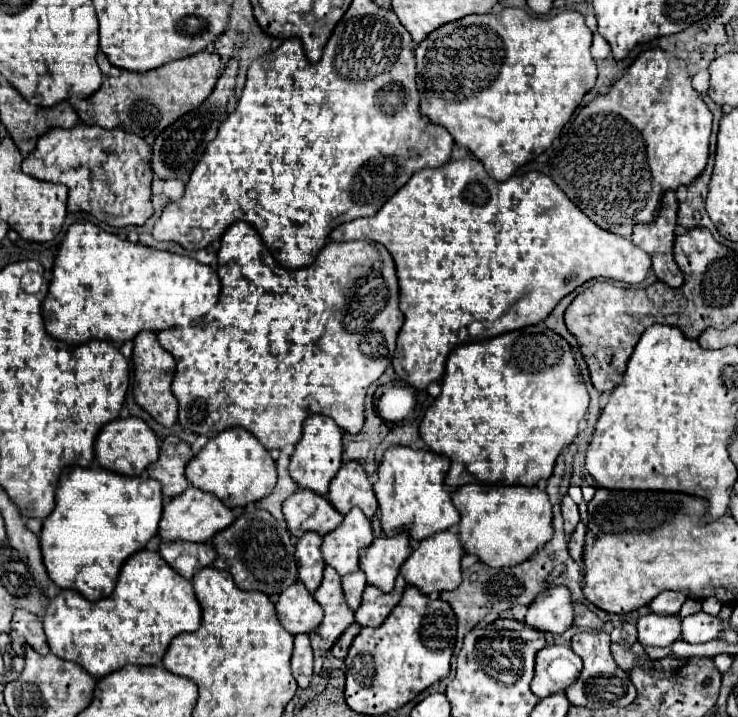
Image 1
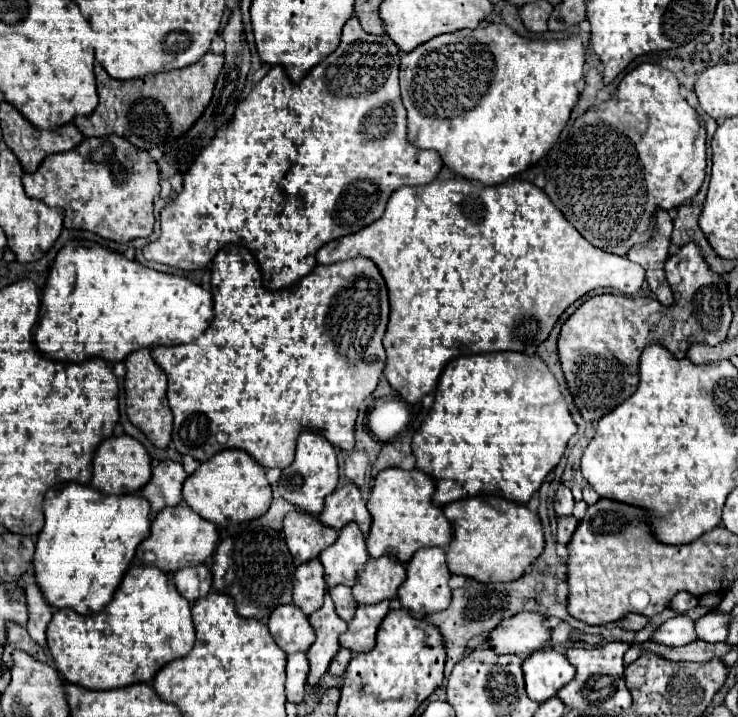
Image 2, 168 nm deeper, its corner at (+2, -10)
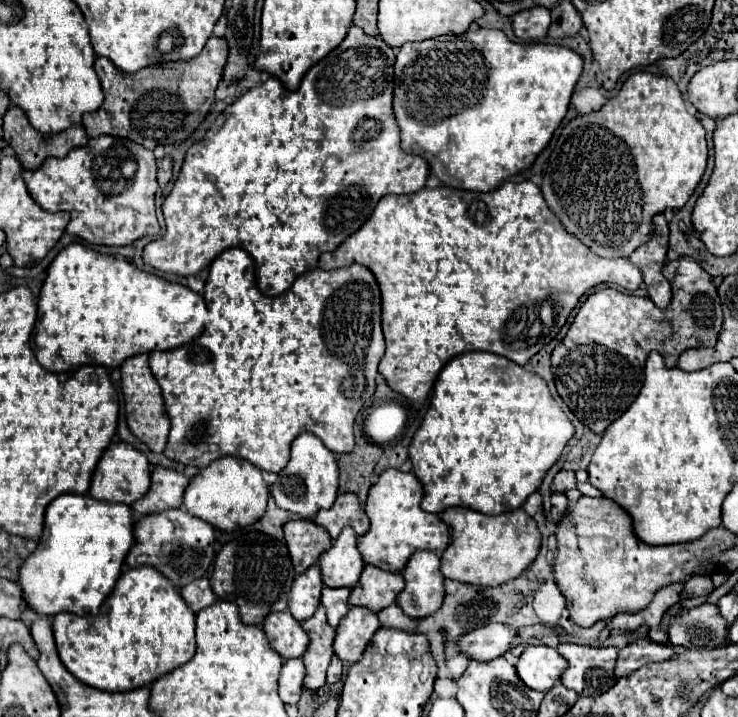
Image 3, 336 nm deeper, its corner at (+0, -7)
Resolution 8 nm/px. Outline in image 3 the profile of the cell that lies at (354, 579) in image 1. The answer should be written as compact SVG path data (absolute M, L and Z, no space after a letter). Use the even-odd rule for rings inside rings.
M324 587L322 589L322 605L326 607L326 615L328 615L330 625L336 627L340 623L340 619L350 611L348 597L350 597L350 589L346 589L346 587L342 587L342 589Z

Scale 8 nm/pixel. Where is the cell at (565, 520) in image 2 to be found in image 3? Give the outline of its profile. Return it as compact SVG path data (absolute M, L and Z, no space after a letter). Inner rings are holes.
M552 493L552 519L554 519L554 523L562 521L562 515L566 513L566 507L568 507L566 495Z

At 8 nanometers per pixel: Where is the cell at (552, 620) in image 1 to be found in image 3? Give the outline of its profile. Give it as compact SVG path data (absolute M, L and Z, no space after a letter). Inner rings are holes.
M490 623L486 627L474 629L460 639L462 653L478 661L490 661L508 653L514 645L518 631L504 623Z

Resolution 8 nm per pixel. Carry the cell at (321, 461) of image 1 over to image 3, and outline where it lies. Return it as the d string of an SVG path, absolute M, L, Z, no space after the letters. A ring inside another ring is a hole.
M302 433L292 443L292 457L278 473L278 481L272 489L278 507L296 513L300 519L314 519L320 509L330 509L338 495L338 465L336 455L312 433ZM300 481L302 483L300 483ZM300 483L300 487L298 487Z

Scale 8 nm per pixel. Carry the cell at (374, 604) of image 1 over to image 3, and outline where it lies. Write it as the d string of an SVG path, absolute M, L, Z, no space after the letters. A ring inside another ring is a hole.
M350 607L348 615L338 625L334 641L334 651L344 665L352 665L364 655L378 627L378 613L366 607Z

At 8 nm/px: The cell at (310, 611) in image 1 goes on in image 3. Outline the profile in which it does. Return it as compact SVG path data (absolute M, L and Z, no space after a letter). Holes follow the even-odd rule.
M290 611L270 613L264 621L264 631L270 645L284 657L302 657L308 647L308 635L302 625L290 615Z

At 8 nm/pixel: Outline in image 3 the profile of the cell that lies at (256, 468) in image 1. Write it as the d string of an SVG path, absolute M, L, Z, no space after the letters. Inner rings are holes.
M220 457L192 477L184 493L184 505L190 515L204 519L212 527L232 531L236 527L246 527L258 521L266 511L268 497L268 485L256 465L244 461L242 457Z

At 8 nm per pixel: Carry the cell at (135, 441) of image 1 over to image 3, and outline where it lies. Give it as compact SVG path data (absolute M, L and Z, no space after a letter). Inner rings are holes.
M118 441L112 443L102 459L96 465L92 483L90 483L90 495L100 501L110 501L110 503L128 503L132 505L136 499L140 499L150 487L150 463L142 451L138 451L134 445Z

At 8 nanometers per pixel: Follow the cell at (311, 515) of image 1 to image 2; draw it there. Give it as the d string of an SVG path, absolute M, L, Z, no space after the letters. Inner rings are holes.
M298 510L286 514L284 534L286 534L286 546L296 564L304 564L308 560L318 558L318 554L324 548L332 546L338 538L336 530L330 530L318 518Z

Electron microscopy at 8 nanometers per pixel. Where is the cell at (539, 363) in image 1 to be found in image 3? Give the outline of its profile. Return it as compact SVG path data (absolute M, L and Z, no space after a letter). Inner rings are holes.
M474 351L474 353L458 355L440 371L436 387L434 387L434 395L432 395L432 405L426 411L420 429L414 433L414 443L410 443L410 459L414 461L414 475L424 485L422 509L426 509L430 513L442 513L448 507L470 507L470 509L476 509L476 511L488 513L488 515L498 515L508 509L518 509L524 505L528 495L532 495L540 487L544 475L560 459L560 455L562 455L566 443L572 439L572 435L574 435L574 425L564 415L564 411L556 405L546 381L540 375L536 375L534 371L528 371L526 367L522 367L502 355L494 355L494 353Z

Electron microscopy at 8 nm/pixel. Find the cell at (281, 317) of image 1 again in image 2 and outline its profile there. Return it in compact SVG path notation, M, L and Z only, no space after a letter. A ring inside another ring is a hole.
M232 246L228 250L226 248L220 250L216 254L216 258L212 260L210 284L212 284L212 300L214 300L214 320L208 326L208 330L188 344L178 344L178 346L168 346L168 348L166 346L152 348L154 362L164 370L164 374L168 378L166 398L168 398L168 406L174 414L174 432L172 432L174 448L180 454L188 454L188 456L196 458L198 462L206 462L208 458L212 458L220 450L236 448L236 450L248 452L260 466L280 468L280 470L284 470L294 460L296 438L304 430L310 430L310 432L324 436L332 446L338 446L342 450L352 450L354 448L354 422L358 416L358 408L374 392L378 378L380 378L384 364L386 364L382 338L386 332L390 306L388 306L386 284L378 272L376 264L370 262L368 258L354 258L354 260L346 260L346 262L338 262L338 264L330 264L330 266L318 264L308 276L300 278L292 288L270 292L270 290L264 290L264 286L262 286L256 258L248 250Z

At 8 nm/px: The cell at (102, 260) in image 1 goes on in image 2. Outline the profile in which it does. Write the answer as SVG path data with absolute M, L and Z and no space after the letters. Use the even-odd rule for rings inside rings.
M68 246L62 248L50 270L42 304L38 328L34 334L36 348L44 358L52 362L80 364L90 358L102 358L108 364L124 360L128 354L140 348L176 346L188 344L200 336L212 322L212 296L202 286L190 282L184 276L162 274L134 260L126 260L118 252L110 252L98 246Z

